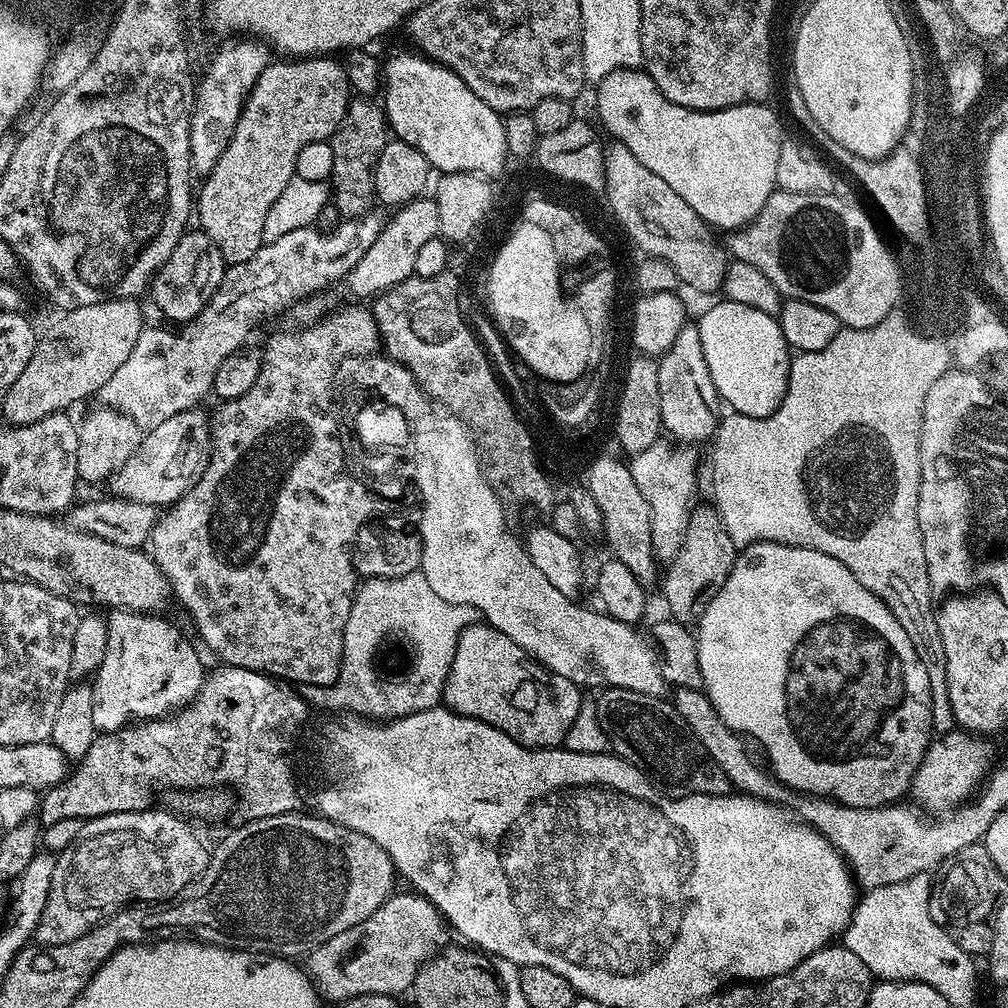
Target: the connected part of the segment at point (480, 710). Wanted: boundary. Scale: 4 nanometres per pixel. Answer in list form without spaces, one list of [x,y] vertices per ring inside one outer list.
[[[477,622],[460,632],[454,662],[444,683],[443,703],[459,716],[469,716],[502,730],[523,748],[558,748],[563,745],[570,726],[574,726],[574,718],[578,718],[582,703],[580,695],[582,689],[579,684],[551,672],[491,624]]]

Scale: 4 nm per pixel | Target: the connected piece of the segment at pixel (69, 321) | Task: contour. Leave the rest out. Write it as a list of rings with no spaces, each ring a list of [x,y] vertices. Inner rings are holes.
[[[135,299],[131,300],[103,300],[94,306],[77,306],[67,309],[64,316],[53,328],[48,328],[37,339],[36,349],[30,354],[30,362],[18,374],[18,378],[3,393],[4,416],[7,423],[33,424],[42,418],[52,416],[56,412],[68,410],[71,404],[84,400],[87,396],[95,397],[114,378],[114,370],[130,358],[130,350],[134,350],[134,342],[138,342],[140,333],[146,327],[144,316]]]

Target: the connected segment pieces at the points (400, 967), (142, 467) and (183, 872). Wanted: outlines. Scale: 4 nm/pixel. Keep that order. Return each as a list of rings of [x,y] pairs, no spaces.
[[[397,891],[370,918],[342,930],[342,934],[334,934],[330,942],[322,942],[307,953],[306,971],[321,997],[333,1002],[362,994],[399,997],[400,992],[411,989],[420,967],[449,943],[450,925],[442,913],[419,892],[407,891]]]
[[[199,407],[182,410],[182,414],[174,414],[174,418],[166,418],[166,422],[147,429],[138,450],[112,475],[111,495],[130,502],[148,503],[157,510],[175,504],[186,495],[190,486],[202,478],[212,457],[210,416],[207,411],[200,411]]]
[[[156,811],[119,812],[84,821],[83,834],[56,856],[50,898],[46,898],[42,922],[38,922],[36,927],[34,940],[37,945],[58,946],[74,942],[74,938],[82,938],[82,934],[125,906],[132,906],[135,900],[172,902],[189,885],[200,879],[200,875],[208,869],[209,849],[204,849],[203,842],[196,837],[196,832],[188,825],[191,823],[187,819],[179,815],[176,817],[170,812]]]

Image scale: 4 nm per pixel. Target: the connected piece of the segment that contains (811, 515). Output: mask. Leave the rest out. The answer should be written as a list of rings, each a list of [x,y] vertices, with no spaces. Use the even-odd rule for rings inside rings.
[[[900,314],[882,318],[869,328],[841,327],[840,333],[830,342],[830,346],[822,346],[822,350],[802,352],[792,356],[792,365],[788,371],[788,389],[777,406],[776,412],[762,418],[744,416],[741,412],[729,411],[716,425],[716,434],[710,441],[712,447],[712,496],[717,514],[722,518],[722,526],[726,526],[726,534],[738,546],[756,544],[760,540],[769,540],[779,544],[789,544],[799,548],[818,550],[822,554],[830,554],[830,558],[838,558],[862,586],[882,598],[886,606],[902,622],[902,630],[910,634],[910,642],[914,642],[914,650],[918,650],[918,658],[922,658],[922,666],[926,666],[926,674],[930,674],[932,687],[932,727],[937,733],[953,731],[954,721],[950,694],[946,690],[946,654],[942,650],[942,638],[938,634],[938,626],[934,615],[934,601],[930,574],[926,570],[926,550],[922,546],[922,534],[918,526],[918,490],[920,489],[920,431],[922,430],[922,414],[926,394],[942,374],[946,374],[944,359],[945,347],[935,344],[936,340],[927,340],[923,334],[915,332],[911,323]]]

